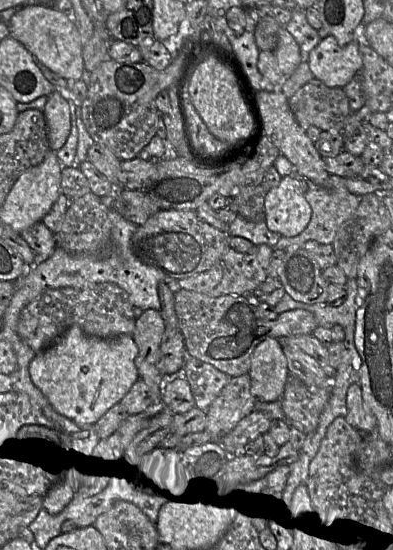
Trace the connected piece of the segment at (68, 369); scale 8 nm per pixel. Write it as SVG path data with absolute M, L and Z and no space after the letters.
M68 327L55 342L36 353L29 364L34 385L44 394L52 407L77 425L95 424L111 407L119 403L139 379L135 365L138 346L130 334L114 338L98 338L86 335L79 327Z

